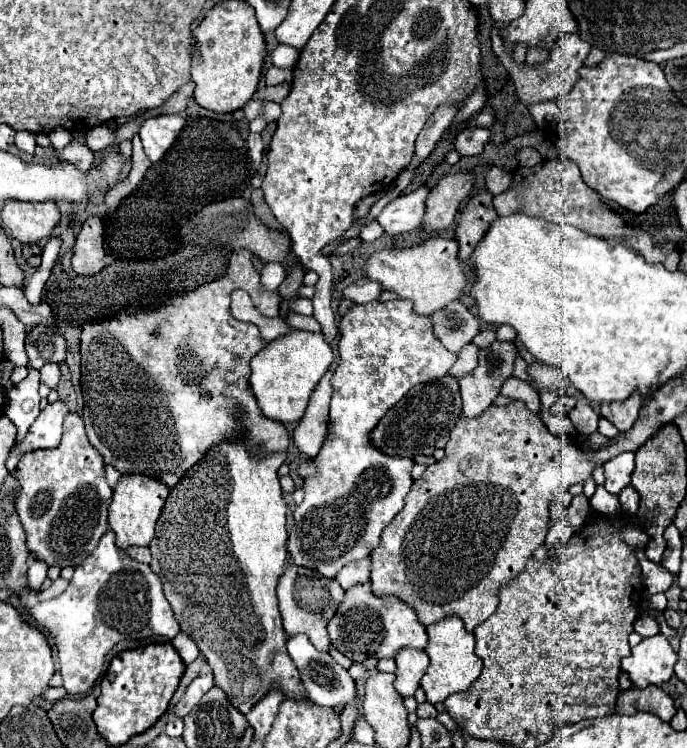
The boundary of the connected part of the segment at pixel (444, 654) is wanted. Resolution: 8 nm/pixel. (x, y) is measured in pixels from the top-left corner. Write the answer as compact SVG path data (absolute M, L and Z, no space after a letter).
M455 616L427 626L427 634L429 634L429 646L425 652L431 658L431 664L425 676L421 678L421 688L425 690L427 702L439 704L445 702L447 696L471 688L471 684L477 680L481 672L481 658L475 654L475 636L467 632L463 622L459 622L459 618Z

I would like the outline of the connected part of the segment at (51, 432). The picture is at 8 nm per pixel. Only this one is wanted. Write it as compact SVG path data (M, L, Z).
M57 400L57 402L49 402L49 406L45 410L41 410L41 414L37 416L37 420L31 424L31 430L27 432L27 438L23 442L23 450L19 450L19 454L9 454L7 458L7 470L15 470L19 458L27 452L27 450L37 450L37 448L55 448L61 442L61 424L65 414L69 412L67 402Z

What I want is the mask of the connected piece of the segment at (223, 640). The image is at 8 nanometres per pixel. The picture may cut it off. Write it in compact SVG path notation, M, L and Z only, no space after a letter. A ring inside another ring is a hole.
M227 442L227 444L219 444L215 446L199 464L195 464L181 480L179 484L169 492L169 498L165 502L165 508L163 508L163 514L159 518L159 526L155 528L155 538L151 540L149 544L149 550L153 554L153 562L151 562L151 570L161 578L163 582L163 590L165 590L165 598L167 602L171 604L173 612L175 612L175 618L181 626L181 630L191 636L195 640L195 644L199 646L201 654L205 656L207 664L211 666L213 670L213 676L215 676L215 686L219 686L229 702L243 714L247 714L265 694L269 694L269 690L275 686L283 692L283 698L293 698L293 700L307 700L307 692L303 688L303 682L301 682L301 674L297 670L297 666L291 662L289 654L287 654L287 648L285 648L285 642L287 642L287 636L285 636L285 630L283 630L283 624L281 624L281 614L279 614L279 608L277 608L277 584L279 584L279 578L281 574L285 572L287 568L287 528L285 528L285 514L287 514L287 502L283 498L283 490L281 490L281 484L279 484L279 478L277 478L277 470L279 466L285 462L285 458L288 456L288 451L275 452L269 454L267 458L255 458L253 456L253 450L249 446L245 446L243 442Z

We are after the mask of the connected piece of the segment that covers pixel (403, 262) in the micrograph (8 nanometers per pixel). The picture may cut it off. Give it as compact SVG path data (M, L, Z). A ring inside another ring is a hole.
M431 238L419 246L405 248L405 250L383 250L373 254L367 264L365 272L367 278L377 280L383 290L393 290L401 298L409 298L415 306L417 314L433 314L445 308L449 302L459 300L467 286L465 268L459 262L459 244L451 238Z

